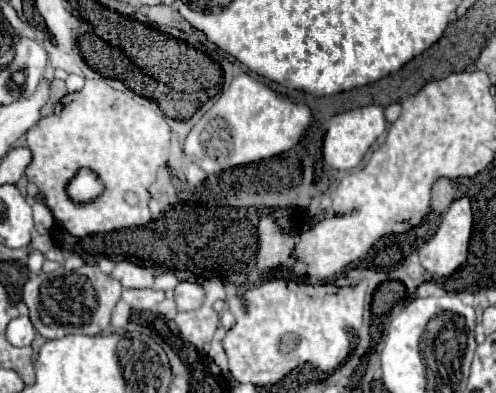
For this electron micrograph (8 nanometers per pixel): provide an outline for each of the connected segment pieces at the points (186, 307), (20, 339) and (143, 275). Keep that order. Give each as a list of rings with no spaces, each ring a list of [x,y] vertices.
[[[181,281],[175,287],[175,301],[177,301],[177,309],[179,311],[191,311],[191,309],[199,309],[199,305],[205,299],[205,291],[201,285],[197,283],[189,283],[189,281]]]
[[[17,317],[9,323],[7,327],[7,339],[15,345],[15,347],[23,347],[23,345],[31,345],[35,337],[35,327],[31,325],[31,319],[25,317]]]
[[[121,261],[121,263],[117,263],[111,275],[125,289],[145,289],[145,287],[153,287],[153,281],[155,281],[155,269],[153,267],[137,265],[133,261]]]

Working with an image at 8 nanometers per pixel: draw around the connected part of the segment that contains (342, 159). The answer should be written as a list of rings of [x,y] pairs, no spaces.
[[[379,105],[359,107],[359,109],[345,111],[345,113],[339,113],[339,115],[331,117],[329,129],[325,133],[325,143],[323,143],[325,163],[335,167],[335,169],[343,169],[343,171],[349,171],[349,169],[357,167],[361,163],[363,155],[367,153],[367,149],[385,131],[385,127],[387,127],[387,121],[383,117],[383,107],[379,107]]]

